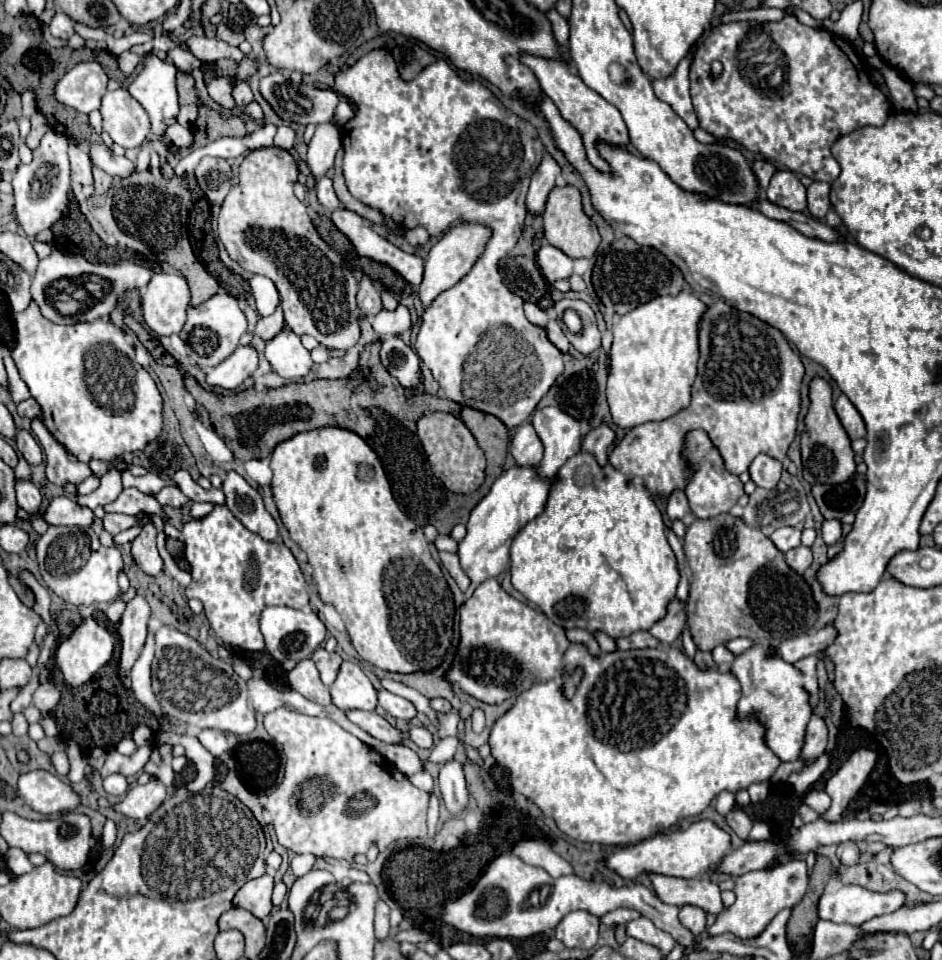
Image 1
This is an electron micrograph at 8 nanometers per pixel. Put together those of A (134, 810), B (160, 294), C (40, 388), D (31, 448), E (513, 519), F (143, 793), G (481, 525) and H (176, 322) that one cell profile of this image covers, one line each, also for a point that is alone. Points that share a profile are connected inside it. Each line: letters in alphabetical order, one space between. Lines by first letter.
A F
B H
C
D
E G

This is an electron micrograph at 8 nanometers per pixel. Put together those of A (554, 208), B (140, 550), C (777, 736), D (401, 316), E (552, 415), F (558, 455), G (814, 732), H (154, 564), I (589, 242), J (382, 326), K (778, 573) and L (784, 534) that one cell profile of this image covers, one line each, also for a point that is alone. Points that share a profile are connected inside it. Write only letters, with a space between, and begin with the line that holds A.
A I
B H
C
D J
E F
G
K
L

